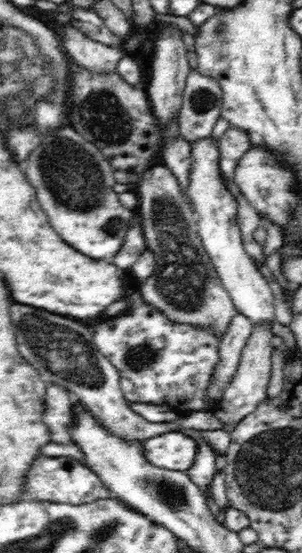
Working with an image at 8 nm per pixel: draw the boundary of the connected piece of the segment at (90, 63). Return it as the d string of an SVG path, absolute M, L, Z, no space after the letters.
M72 24L64 25L59 38L63 51L70 60L94 73L116 72L118 63L126 55L125 50L118 50L88 38Z

